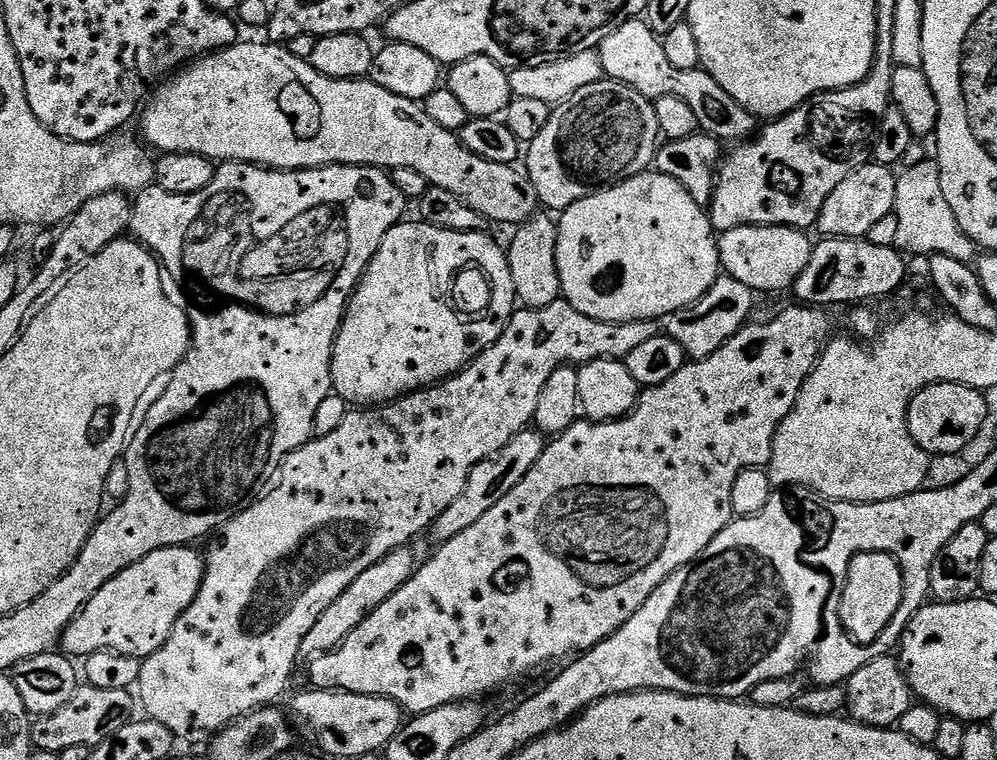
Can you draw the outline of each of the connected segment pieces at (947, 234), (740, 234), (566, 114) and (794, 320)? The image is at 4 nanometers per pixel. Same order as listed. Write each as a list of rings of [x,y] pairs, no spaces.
[[[935,159],[920,160],[897,175],[894,211],[898,218],[895,247],[909,257],[945,256],[966,265],[977,259],[978,245],[964,233],[962,226],[958,226],[954,210],[950,210],[950,202],[946,202],[946,194],[942,194],[942,174]]]
[[[773,224],[738,226],[729,232],[719,233],[720,267],[727,275],[738,278],[738,282],[750,286],[756,294],[791,289],[812,257],[814,240],[808,235],[807,231],[799,228]]]
[[[605,78],[590,86],[582,86],[578,94],[553,107],[550,122],[546,122],[542,134],[538,134],[538,138],[534,138],[534,142],[527,145],[526,175],[534,186],[537,201],[543,207],[545,204],[548,208],[563,210],[586,198],[591,192],[610,188],[649,171],[653,167],[661,140],[655,103],[638,94],[638,90]]]
[[[816,306],[795,307],[782,309],[773,320],[768,320],[765,324],[755,324],[755,322],[745,324],[738,334],[734,334],[734,338],[730,338],[730,342],[726,342],[726,346],[714,350],[714,354],[710,354],[705,360],[685,362],[682,370],[678,370],[678,374],[674,374],[674,378],[669,378],[666,382],[662,382],[662,386],[643,389],[640,394],[640,399],[636,401],[636,405],[632,407],[632,411],[627,412],[620,420],[601,420],[597,422],[587,418],[577,419],[575,424],[570,425],[561,436],[555,437],[545,447],[542,458],[538,458],[534,470],[530,470],[530,474],[526,474],[526,478],[522,478],[522,482],[518,482],[518,486],[514,486],[514,490],[510,490],[510,494],[506,494],[506,498],[502,498],[502,502],[498,502],[498,506],[491,508],[490,514],[485,514],[483,518],[478,518],[478,522],[474,522],[474,526],[462,530],[462,534],[443,541],[437,547],[440,549],[425,564],[423,561],[417,567],[416,573],[393,596],[386,598],[386,602],[382,602],[382,606],[378,606],[378,610],[374,610],[374,614],[370,614],[364,619],[362,626],[352,631],[334,651],[317,655],[313,659],[316,660],[312,664],[312,676],[316,682],[315,687],[320,690],[335,690],[338,692],[349,692],[350,694],[362,694],[363,696],[390,698],[405,713],[419,714],[421,712],[429,712],[430,710],[438,710],[447,704],[479,701],[481,698],[484,698],[480,696],[488,696],[491,692],[496,692],[499,688],[506,687],[508,683],[516,684],[519,680],[526,679],[531,672],[538,671],[543,664],[552,664],[555,660],[565,659],[564,661],[567,661],[573,654],[589,652],[594,646],[598,646],[606,638],[614,635],[627,620],[634,618],[634,614],[638,614],[638,610],[644,605],[646,598],[650,598],[650,594],[654,594],[654,590],[658,586],[662,586],[662,582],[666,582],[666,578],[670,578],[670,574],[674,574],[682,566],[689,564],[691,560],[698,559],[702,554],[702,550],[706,550],[706,546],[710,546],[710,542],[714,542],[714,538],[718,538],[718,534],[722,534],[722,530],[726,525],[732,523],[734,517],[732,515],[730,493],[734,491],[734,482],[738,482],[738,474],[742,474],[747,468],[767,469],[768,465],[771,464],[772,443],[776,437],[776,431],[779,430],[780,423],[794,410],[794,406],[798,402],[798,394],[802,390],[806,378],[816,369],[816,362],[820,359],[822,345],[833,335],[832,324],[828,321],[827,314],[824,313],[827,311],[821,310]]]

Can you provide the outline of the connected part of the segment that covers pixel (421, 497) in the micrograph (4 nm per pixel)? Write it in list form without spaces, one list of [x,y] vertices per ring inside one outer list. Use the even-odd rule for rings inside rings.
[[[563,298],[555,300],[553,304],[545,308],[521,307],[512,313],[512,321],[506,326],[498,342],[491,344],[477,360],[472,361],[467,368],[457,372],[456,375],[432,385],[431,388],[421,388],[419,392],[402,396],[399,400],[392,401],[391,404],[376,406],[371,410],[350,410],[346,418],[342,418],[342,426],[338,426],[334,434],[315,437],[290,453],[278,473],[278,483],[269,487],[260,499],[255,500],[249,508],[242,510],[242,514],[238,514],[219,529],[218,535],[211,541],[213,542],[212,549],[206,552],[204,582],[194,602],[184,611],[182,618],[178,618],[167,642],[153,656],[149,656],[141,663],[138,700],[143,711],[144,708],[148,711],[145,712],[147,719],[162,722],[162,726],[166,726],[166,730],[170,730],[177,741],[189,740],[192,744],[200,744],[203,740],[211,741],[224,728],[235,724],[248,713],[258,708],[275,705],[276,699],[287,690],[288,683],[292,680],[296,659],[302,656],[304,639],[310,634],[318,618],[322,618],[324,611],[344,593],[346,586],[350,586],[354,578],[358,578],[358,574],[370,570],[370,566],[386,558],[386,554],[390,554],[394,549],[411,545],[412,539],[419,532],[427,533],[432,523],[442,514],[442,510],[446,510],[446,506],[450,506],[450,502],[454,502],[454,498],[462,494],[462,486],[466,486],[470,478],[470,470],[474,470],[474,466],[478,466],[486,458],[502,450],[506,442],[510,442],[510,438],[514,438],[535,421],[538,394],[542,394],[542,386],[546,386],[546,378],[554,374],[557,366],[579,366],[588,364],[592,360],[624,361],[630,354],[630,350],[643,346],[648,339],[661,335],[661,332],[661,325],[654,320],[635,320],[629,324],[607,324],[601,320],[586,318],[586,314],[574,310],[574,306],[570,306]]]

